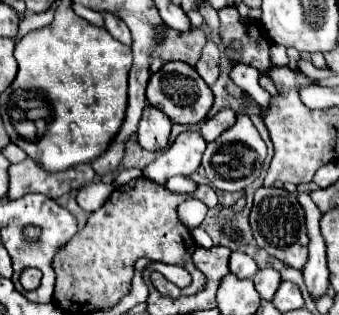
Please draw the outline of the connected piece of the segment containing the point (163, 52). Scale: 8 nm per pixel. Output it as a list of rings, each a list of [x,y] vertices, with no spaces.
[[[167,28],[167,38],[153,50],[153,58],[159,58],[163,62],[185,62],[195,68],[195,64],[201,58],[201,50],[207,42],[205,34],[201,30],[189,30],[189,32],[177,32],[173,28]]]

